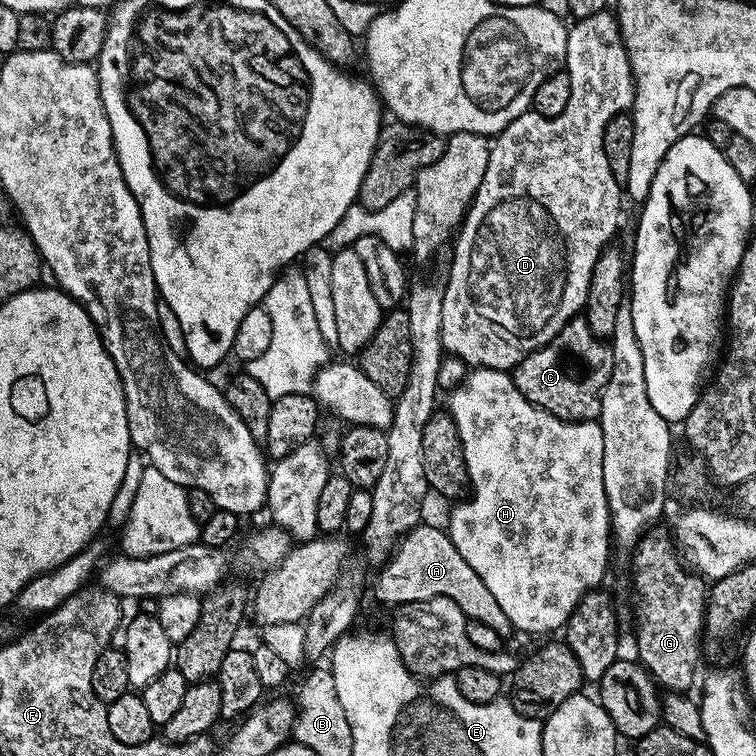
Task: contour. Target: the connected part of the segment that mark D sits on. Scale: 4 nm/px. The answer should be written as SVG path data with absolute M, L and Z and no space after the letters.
M605 10L598 14L590 14L586 18L576 20L568 29L568 45L566 46L566 71L570 78L570 102L566 102L566 110L562 110L562 114L557 116L543 116L531 110L523 112L518 118L514 118L502 129L500 133L491 141L492 149L490 150L490 162L486 162L486 174L482 174L482 186L478 186L476 197L472 199L472 205L468 207L468 211L464 217L464 223L458 229L458 235L455 237L454 245L456 249L452 252L452 269L448 272L448 284L443 285L444 297L442 298L442 330L441 330L441 346L443 351L450 357L457 356L462 363L468 364L472 368L499 368L501 370L515 369L516 365L521 364L528 355L526 355L526 346L522 342L518 342L506 328L550 328L550 332L557 334L562 330L562 326L566 326L573 318L581 315L586 302L586 294L590 290L590 274L594 272L594 262L598 262L598 258L604 252L604 249L613 243L612 235L616 232L616 227L620 224L620 196L622 200L622 185L616 181L614 174L610 170L610 162L606 162L606 150L604 149L604 127L610 122L610 118L627 113L632 107L632 99L636 93L634 86L634 78L632 77L632 67L630 66L630 58L626 54L626 46L624 39L620 33L620 21L616 19L611 11Z

